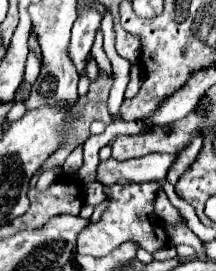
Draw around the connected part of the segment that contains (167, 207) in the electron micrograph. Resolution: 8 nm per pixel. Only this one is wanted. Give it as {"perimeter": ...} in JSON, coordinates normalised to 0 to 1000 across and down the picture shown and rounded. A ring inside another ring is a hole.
{"perimeter":[[[731,716],[731,738],[722,738],[722,790],[769,819],[769,827],[833,827],[852,819],[843,790],[824,782],[824,768],[806,768],[787,745],[778,745],[778,723],[769,716]]]}

